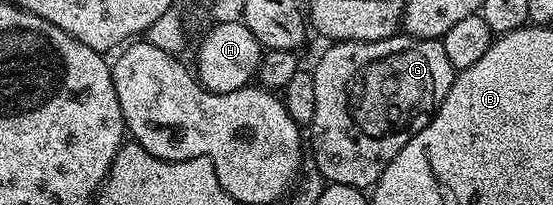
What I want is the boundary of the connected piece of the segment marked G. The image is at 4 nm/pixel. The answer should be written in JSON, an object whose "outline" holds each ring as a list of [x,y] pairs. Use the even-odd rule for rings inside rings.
{"outline":[[[399,33],[391,39],[384,41],[372,41],[371,43],[335,43],[331,42],[330,47],[318,59],[318,64],[312,67],[312,74],[316,81],[316,113],[312,116],[312,121],[308,125],[308,147],[314,150],[313,166],[320,172],[326,183],[339,183],[340,185],[352,185],[363,189],[373,188],[378,178],[384,173],[384,169],[408,145],[408,141],[424,125],[428,125],[431,115],[437,111],[438,107],[444,101],[448,89],[454,83],[456,68],[452,61],[448,61],[448,53],[444,53],[444,45],[441,39],[413,39],[411,35]]]}

